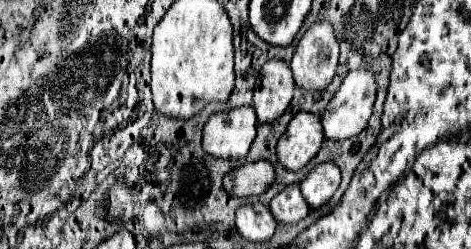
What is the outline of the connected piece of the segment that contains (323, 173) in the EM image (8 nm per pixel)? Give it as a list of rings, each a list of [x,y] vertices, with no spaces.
[[[324,162],[318,164],[300,184],[302,196],[308,202],[308,206],[312,210],[318,210],[320,206],[324,206],[336,192],[340,184],[340,172],[336,168],[334,162]]]

